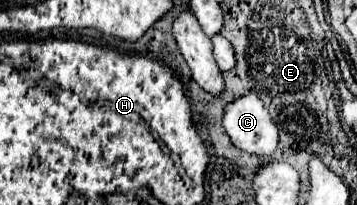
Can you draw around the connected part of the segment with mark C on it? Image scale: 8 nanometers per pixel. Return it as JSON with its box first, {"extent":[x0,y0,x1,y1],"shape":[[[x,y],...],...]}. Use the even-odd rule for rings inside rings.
{"extent":[223,93,277,155],"shape":[[[255,93],[243,95],[225,105],[223,129],[241,151],[271,155],[277,147],[277,127]]]}

